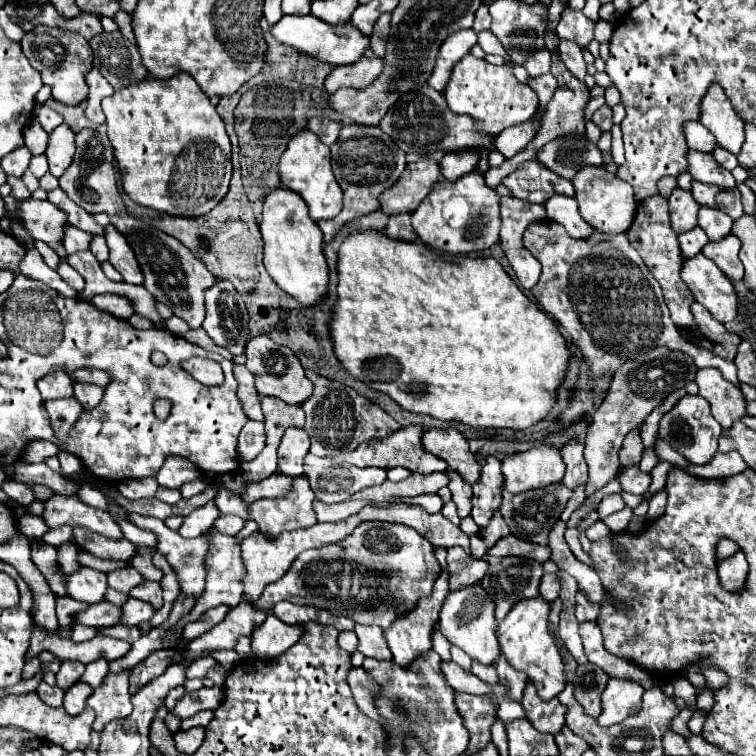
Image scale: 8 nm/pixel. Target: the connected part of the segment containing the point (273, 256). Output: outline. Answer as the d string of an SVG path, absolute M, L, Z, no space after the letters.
M275 189L263 207L261 217L261 235L263 235L263 263L267 273L273 277L279 289L297 299L303 307L313 307L327 297L329 267L323 257L323 233L319 225L309 217L305 201L287 189Z

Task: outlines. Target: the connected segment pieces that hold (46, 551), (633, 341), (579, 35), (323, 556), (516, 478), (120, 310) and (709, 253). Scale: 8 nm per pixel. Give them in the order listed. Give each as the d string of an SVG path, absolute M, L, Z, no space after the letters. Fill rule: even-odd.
M35 539L31 543L31 559L49 581L53 593L65 595L65 575L55 565L55 547Z
M543 221L525 231L523 243L543 265L541 279L531 289L533 297L571 335L573 345L581 349L597 389L609 387L611 377L601 377L603 373L613 375L625 361L661 345L685 351L693 357L697 367L717 367L727 381L739 383L735 363L683 339L669 317L659 283L631 247L625 233L605 235L595 231L593 239L581 241L569 237L559 223Z
M569 7L563 11L561 15L561 21L557 25L557 35L559 39L569 39L569 41L576 41L578 45L584 49L588 49L587 46L591 41L586 41L586 37L594 38L594 28L596 23L589 21L581 11L571 11ZM586 33L590 33L586 36Z
M365 521L341 543L301 553L283 579L267 585L255 605L269 611L279 601L291 601L341 613L355 623L369 625L371 621L389 629L397 617L413 611L421 597L431 595L439 573L435 547L415 529L399 523Z
M549 445L509 455L503 459L501 469L505 475L505 489L513 495L543 489L545 485L559 485L565 473L559 449Z
M115 293L97 295L97 297L93 297L93 303L99 309L105 309L105 311L109 311L115 317L121 317L121 319L129 319L133 315L133 305L123 301L123 297L115 297Z
M731 233L729 237L723 237L717 243L707 243L703 249L703 255L709 257L731 281L741 281L743 265L739 261L739 247L741 247L741 241Z

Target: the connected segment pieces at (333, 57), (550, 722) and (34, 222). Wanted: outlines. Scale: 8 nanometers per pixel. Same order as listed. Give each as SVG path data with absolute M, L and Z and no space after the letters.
M283 15L279 23L273 25L273 35L285 45L291 45L299 53L313 55L317 61L325 61L331 65L349 65L355 63L361 53L369 47L369 37L365 33L353 29L353 25L325 25L325 21L317 21L313 15Z
M527 683L525 695L523 695L523 709L525 709L525 717L527 721L541 733L559 733L563 729L563 721L565 721L565 711L567 707L559 703L559 699L551 699L551 701L541 701L541 697L537 695L537 691L533 689L533 683Z
M27 199L21 203L17 211L23 219L25 229L33 235L33 239L47 243L59 257L65 257L63 231L65 231L65 225L69 225L69 221L65 213L57 209L57 205L49 201Z

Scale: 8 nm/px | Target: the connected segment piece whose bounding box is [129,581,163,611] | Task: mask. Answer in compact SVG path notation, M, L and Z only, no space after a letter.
M145 581L145 583L137 585L137 587L129 593L129 597L141 599L141 601L149 601L149 605L153 605L153 609L157 611L157 609L161 609L161 605L163 605L161 593L163 593L163 591L161 591L161 585L159 585L159 583L155 583L155 581Z

